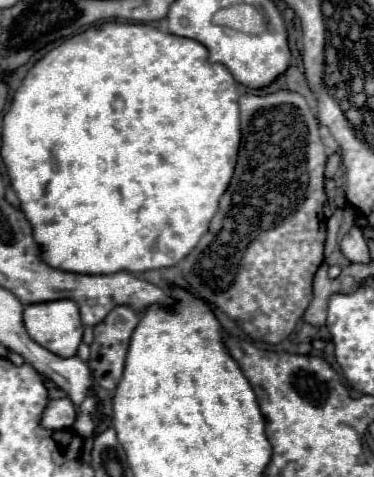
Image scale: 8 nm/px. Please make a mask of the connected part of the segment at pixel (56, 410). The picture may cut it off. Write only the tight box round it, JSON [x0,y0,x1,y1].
[39,398,75,430]

